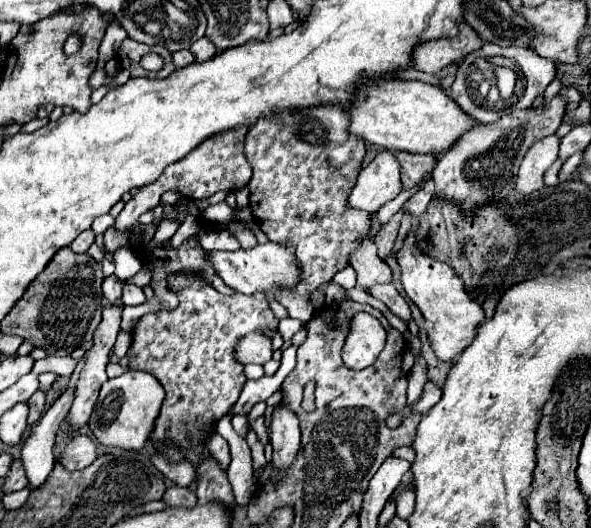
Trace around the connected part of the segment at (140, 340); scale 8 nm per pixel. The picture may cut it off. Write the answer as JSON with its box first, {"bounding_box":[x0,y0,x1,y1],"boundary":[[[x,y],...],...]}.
{"bounding_box":[128,280,278,462],"boundary":[[[168,280],[168,285],[173,291],[179,294],[179,305],[177,308],[174,308],[174,310],[148,312],[146,316],[142,316],[142,318],[136,322],[136,326],[134,326],[134,330],[132,330],[132,346],[130,346],[130,350],[128,350],[128,358],[130,358],[130,368],[150,370],[150,372],[160,380],[160,384],[164,386],[166,398],[164,398],[164,402],[162,402],[160,414],[158,414],[158,418],[156,418],[156,422],[154,422],[154,432],[152,432],[152,438],[150,438],[150,440],[162,444],[158,452],[160,452],[162,456],[166,456],[166,460],[170,460],[170,462],[182,462],[182,460],[186,460],[184,450],[192,450],[192,448],[196,448],[196,446],[206,446],[206,444],[208,444],[208,436],[206,436],[208,430],[210,430],[224,414],[230,412],[230,408],[236,404],[236,400],[238,400],[238,396],[240,396],[240,392],[242,392],[242,388],[244,388],[244,384],[246,384],[244,364],[238,362],[238,358],[236,358],[238,340],[240,340],[242,336],[246,336],[248,332],[268,332],[268,330],[272,330],[272,328],[278,326],[278,320],[274,318],[270,306],[268,306],[268,300],[266,300],[266,296],[264,296],[262,292],[256,292],[256,296],[242,296],[242,292],[234,292],[234,294],[230,296],[230,302],[228,302],[226,296],[216,291],[210,284],[208,284],[208,288],[204,288],[204,290],[200,290],[200,292],[186,294],[186,296],[182,296],[182,292],[174,290],[174,288],[170,286],[170,280]]]}

